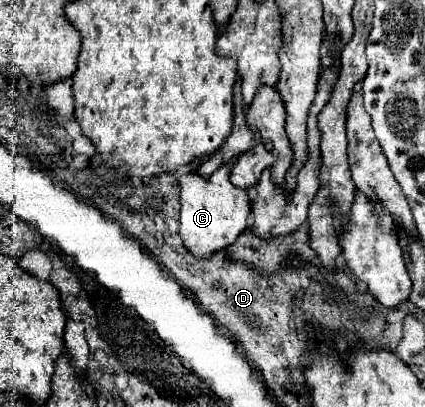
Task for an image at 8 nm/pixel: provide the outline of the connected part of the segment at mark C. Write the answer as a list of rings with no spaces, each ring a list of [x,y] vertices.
[[[225,163],[219,167],[211,177],[203,179],[195,175],[193,165],[187,175],[179,179],[181,187],[181,217],[179,217],[179,235],[185,243],[185,247],[195,257],[211,257],[217,251],[227,249],[235,243],[235,239],[245,231],[247,219],[251,215],[251,199],[245,189],[235,187],[229,181],[231,175],[231,163]]]

